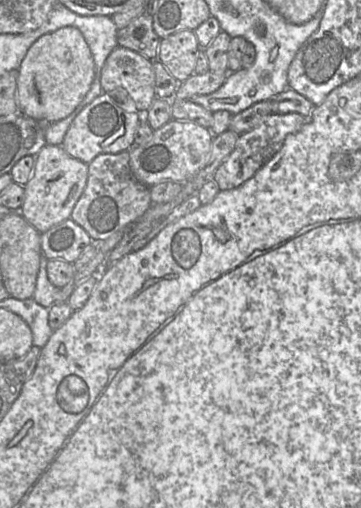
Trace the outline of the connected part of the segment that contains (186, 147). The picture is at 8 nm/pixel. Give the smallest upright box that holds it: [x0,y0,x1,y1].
[129,119,213,186]

